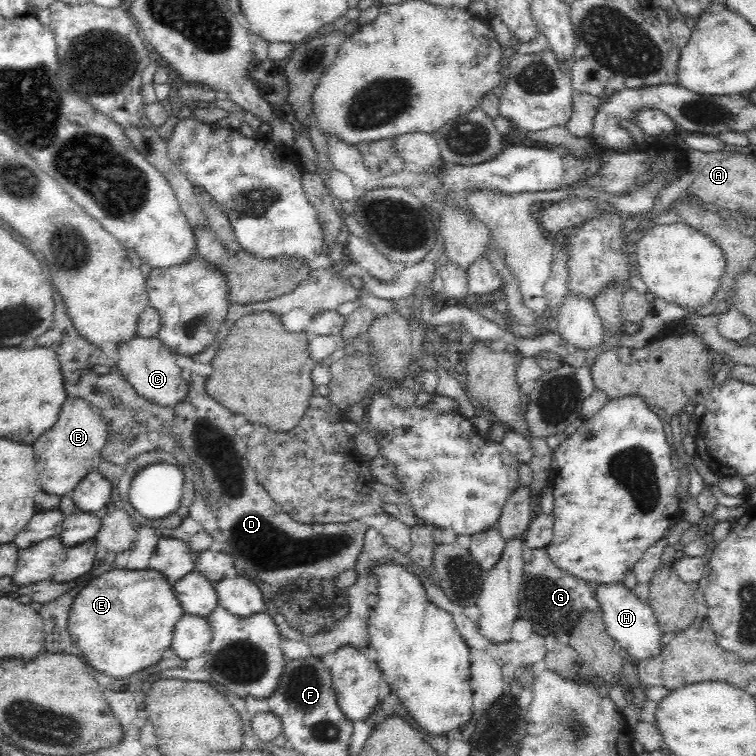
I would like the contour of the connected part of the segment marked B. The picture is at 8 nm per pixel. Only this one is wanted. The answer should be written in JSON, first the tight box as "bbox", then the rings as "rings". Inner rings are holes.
{"bbox":[34,397,107,496],"rings":[[[67,397],[54,428],[40,436],[40,440],[34,444],[40,488],[56,496],[72,492],[78,486],[78,482],[90,472],[94,456],[101,453],[107,436],[107,422],[87,400]]]}

